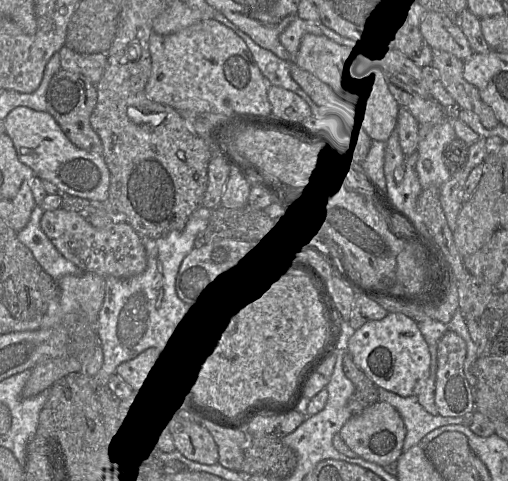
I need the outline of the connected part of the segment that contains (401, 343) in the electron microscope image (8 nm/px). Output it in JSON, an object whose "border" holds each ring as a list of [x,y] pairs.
{"border":[[[389,312],[381,320],[366,322],[349,335],[347,350],[358,368],[379,389],[402,397],[417,396],[430,375],[431,356],[428,344],[417,322],[402,313]]]}

